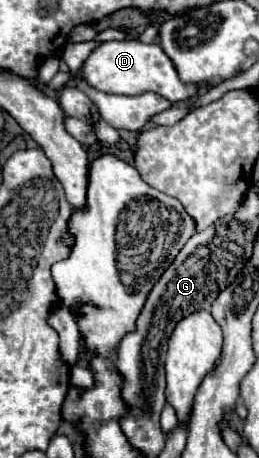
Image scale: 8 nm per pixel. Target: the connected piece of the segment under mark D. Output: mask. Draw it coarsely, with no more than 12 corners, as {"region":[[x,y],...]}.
{"region":[[106,41],[82,79],[114,95],[154,91],[180,103],[184,85],[158,43]]}

